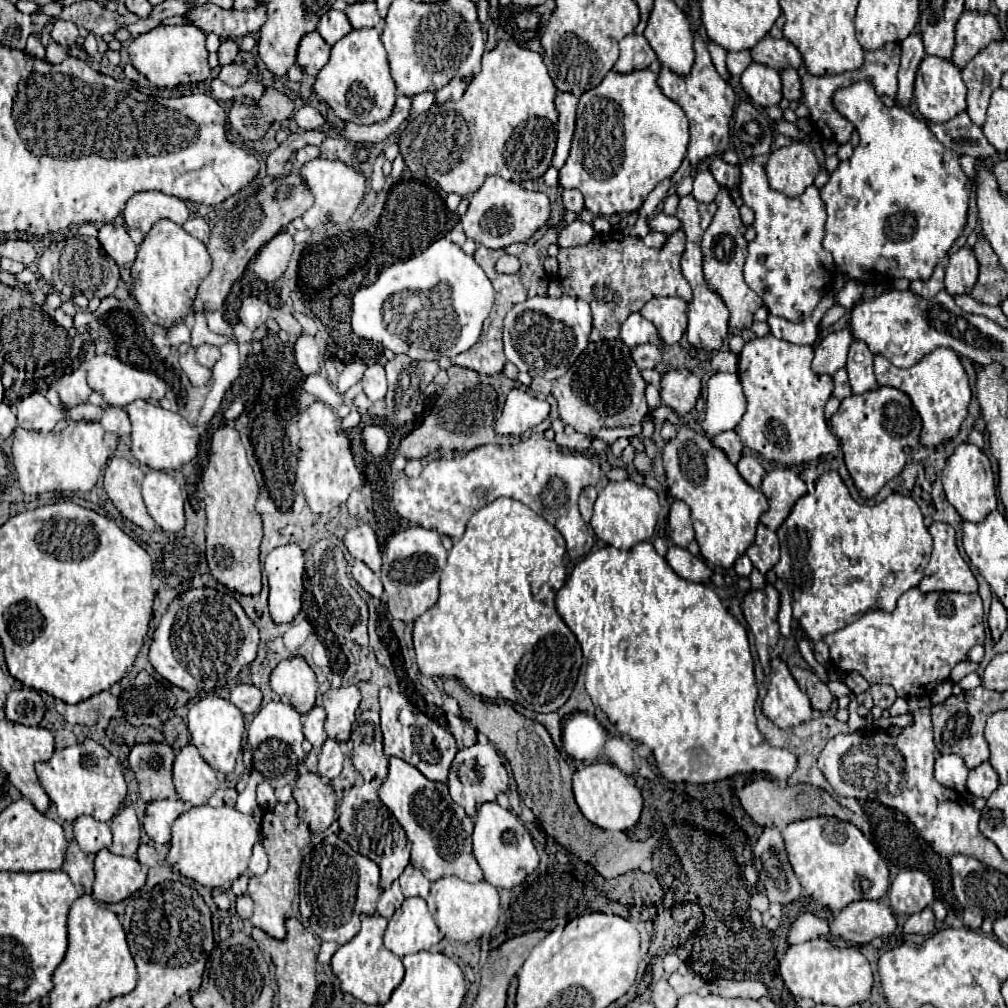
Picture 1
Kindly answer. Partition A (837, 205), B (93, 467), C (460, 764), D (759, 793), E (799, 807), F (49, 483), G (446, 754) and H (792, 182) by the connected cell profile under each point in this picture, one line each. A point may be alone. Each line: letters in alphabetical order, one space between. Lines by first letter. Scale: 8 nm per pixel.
A
B F
C
D E
G
H

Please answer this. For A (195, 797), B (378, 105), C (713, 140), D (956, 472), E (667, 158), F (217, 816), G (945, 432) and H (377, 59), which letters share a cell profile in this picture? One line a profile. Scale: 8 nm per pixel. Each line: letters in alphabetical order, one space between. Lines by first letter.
A
B H
C
D
E
F
G

